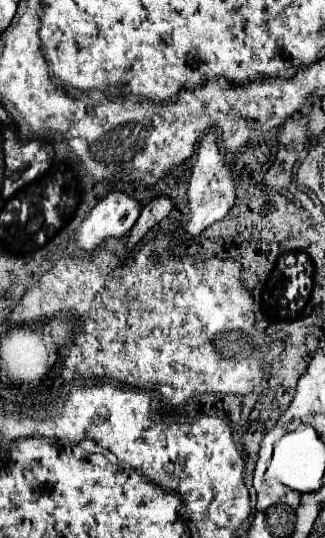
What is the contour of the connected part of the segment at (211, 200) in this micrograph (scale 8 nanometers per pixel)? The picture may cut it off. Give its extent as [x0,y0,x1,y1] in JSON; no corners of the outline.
[187,132,235,236]

